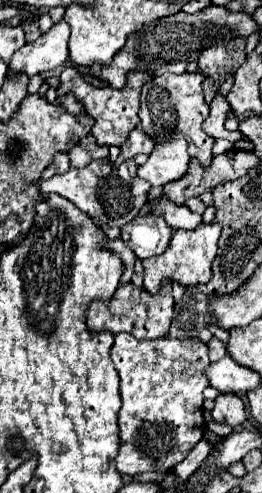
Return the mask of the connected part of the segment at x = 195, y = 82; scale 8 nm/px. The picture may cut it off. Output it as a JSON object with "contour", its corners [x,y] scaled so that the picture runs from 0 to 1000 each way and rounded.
{"contour":[[[706,146],[683,154],[676,150],[592,154],[538,183],[531,239],[538,239],[546,268],[561,276],[576,276],[576,284],[592,292],[630,292],[637,284],[653,284],[660,272],[691,272],[721,288],[729,316],[752,320],[790,341],[813,329],[821,284],[805,284],[805,276],[790,276],[767,260],[775,243],[790,239],[790,227],[798,227],[798,211],[775,203],[767,166],[775,166],[775,154],[760,146],[744,146],[744,150]]]}

